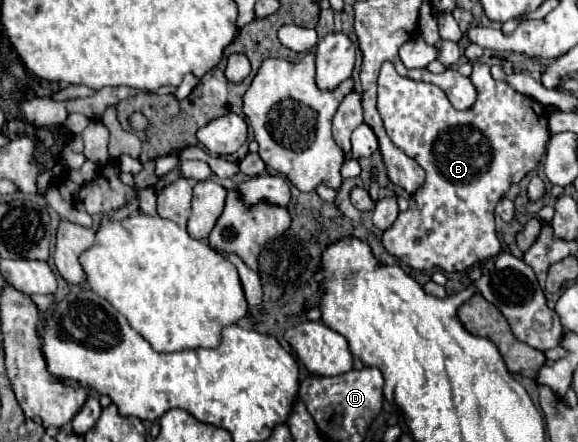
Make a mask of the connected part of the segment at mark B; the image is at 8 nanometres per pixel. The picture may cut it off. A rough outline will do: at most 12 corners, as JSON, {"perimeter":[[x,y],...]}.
{"perimeter":[[473,63],[475,105],[381,67],[387,135],[425,171],[383,233],[417,271],[501,251],[547,109]]}

